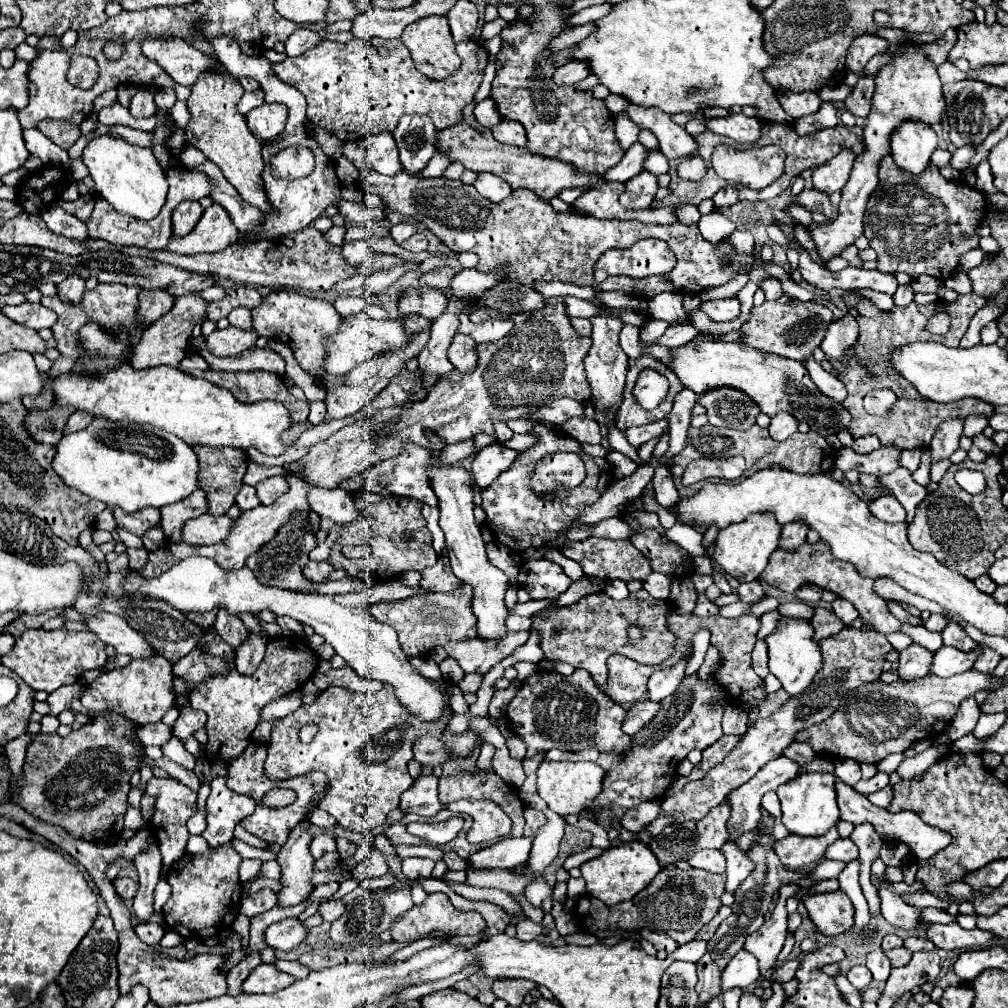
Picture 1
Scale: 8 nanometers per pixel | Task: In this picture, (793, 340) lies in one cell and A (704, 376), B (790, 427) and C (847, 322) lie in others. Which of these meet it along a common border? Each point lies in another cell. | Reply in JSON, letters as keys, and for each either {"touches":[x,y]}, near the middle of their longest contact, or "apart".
{"A":{"touches":[778,354]},"B":"apart","C":{"touches":[825,332]}}

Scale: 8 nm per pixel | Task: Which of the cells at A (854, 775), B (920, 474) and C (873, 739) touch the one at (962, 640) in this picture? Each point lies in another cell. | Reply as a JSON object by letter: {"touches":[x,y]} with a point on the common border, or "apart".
{"A":"apart","B":"apart","C":"apart"}

